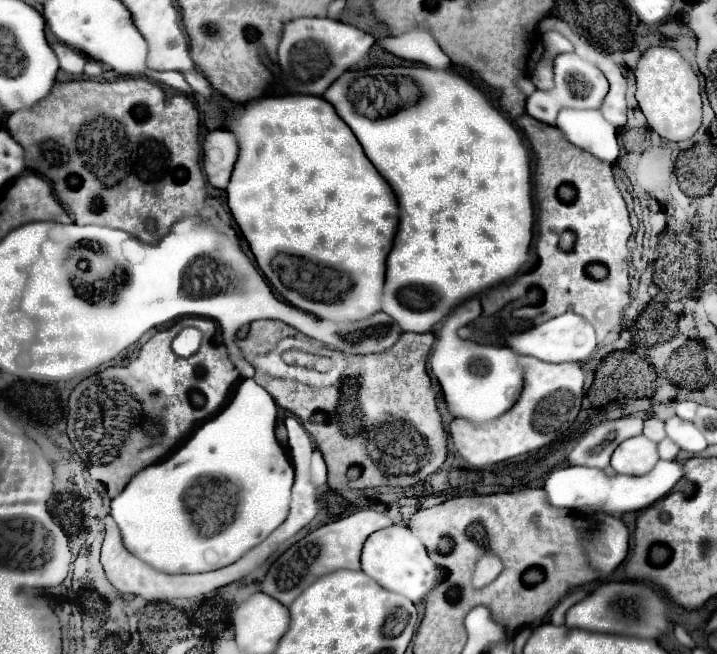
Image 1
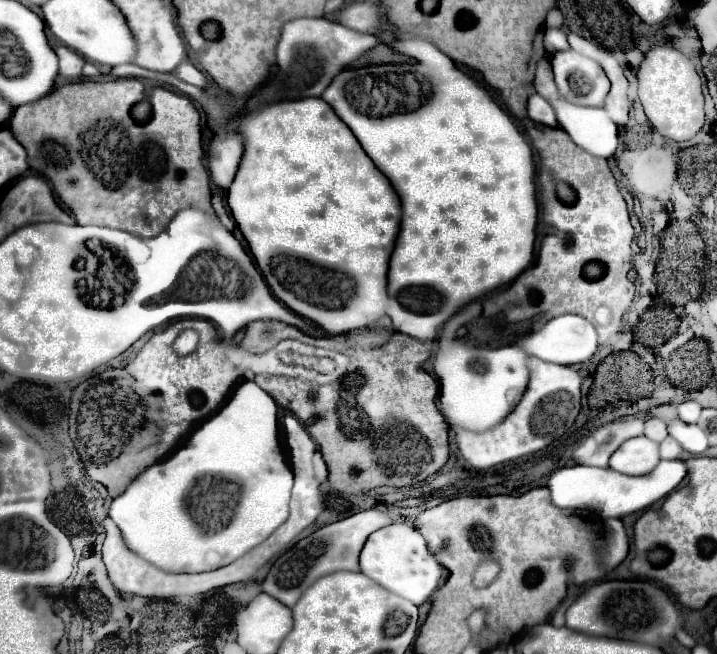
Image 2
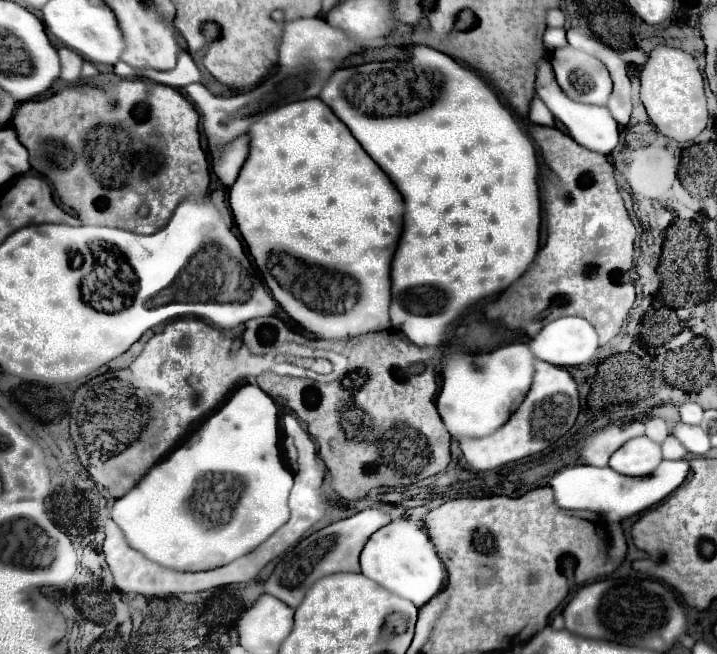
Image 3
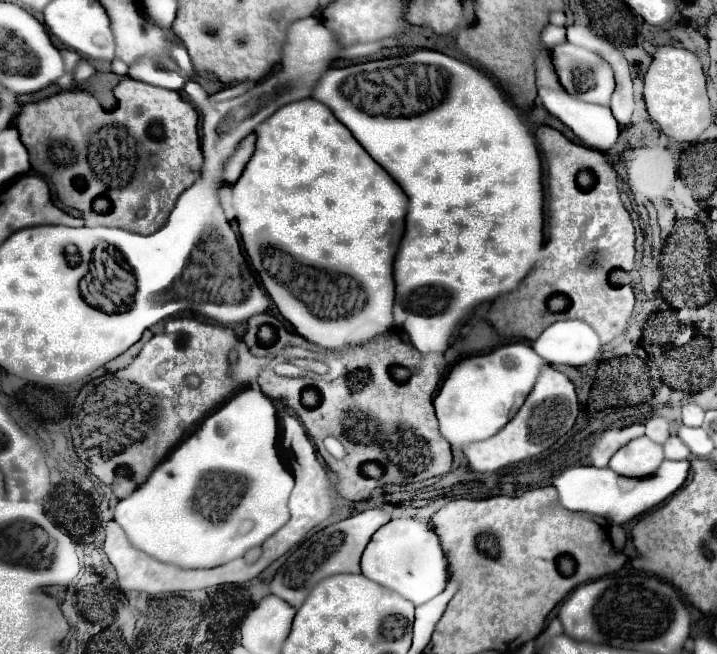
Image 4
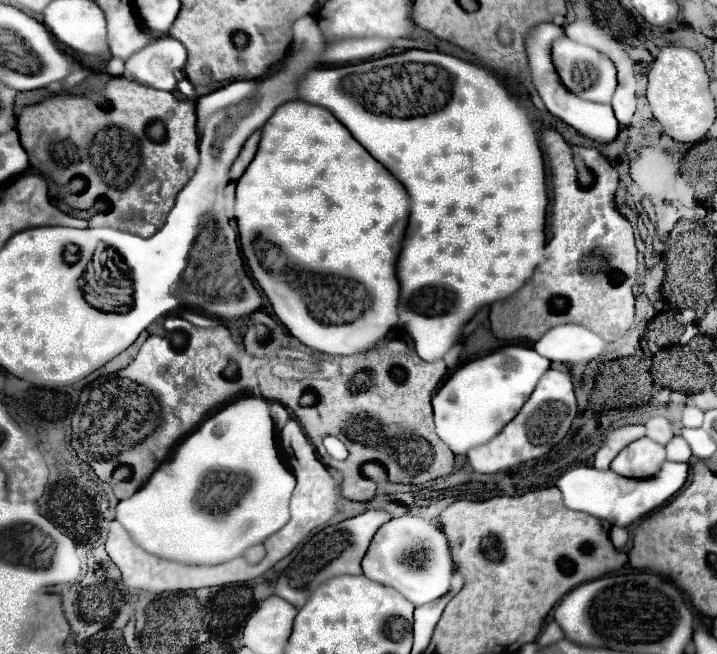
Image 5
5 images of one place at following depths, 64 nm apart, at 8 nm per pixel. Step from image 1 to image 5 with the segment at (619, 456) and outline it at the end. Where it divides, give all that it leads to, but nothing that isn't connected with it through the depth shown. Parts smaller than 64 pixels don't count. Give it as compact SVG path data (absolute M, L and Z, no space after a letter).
M640 438L628 444L610 464L614 472L626 478L648 478L654 476L660 466L664 464L664 446L656 444L654 440Z

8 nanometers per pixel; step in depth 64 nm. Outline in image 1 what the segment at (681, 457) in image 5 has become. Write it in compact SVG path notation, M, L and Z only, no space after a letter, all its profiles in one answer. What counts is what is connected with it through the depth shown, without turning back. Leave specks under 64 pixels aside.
M664 438L660 444L658 444L658 456L662 460L674 460L676 454L680 452L680 448L676 448L676 444L672 444L672 440Z

